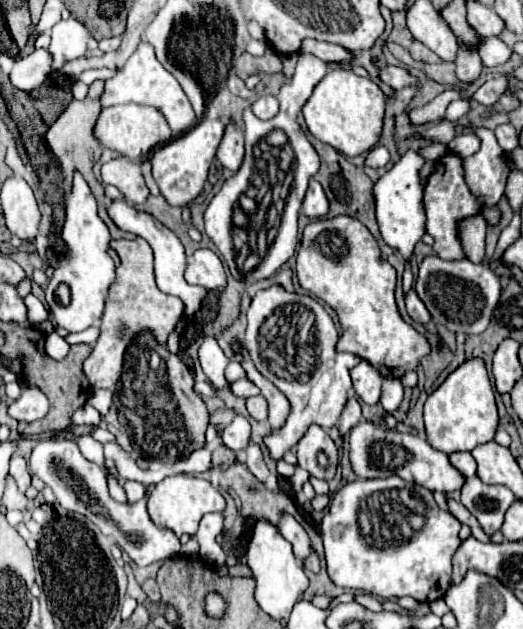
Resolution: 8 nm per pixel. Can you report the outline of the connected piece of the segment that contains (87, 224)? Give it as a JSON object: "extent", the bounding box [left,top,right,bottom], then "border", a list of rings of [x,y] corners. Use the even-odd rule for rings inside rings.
{"extent":[46,173,116,333],"border":[[[74,173],[74,185],[70,191],[66,191],[66,223],[62,229],[62,239],[68,245],[68,251],[64,257],[58,257],[58,267],[54,269],[54,275],[46,287],[46,301],[48,307],[54,311],[54,321],[58,323],[58,327],[64,327],[74,333],[88,329],[94,323],[94,319],[102,315],[108,289],[116,277],[114,261],[108,255],[112,241],[110,231],[98,217],[96,199],[80,173]],[[60,283],[68,283],[72,291],[70,305],[66,307],[60,305],[60,301],[56,299],[56,287]]]}

